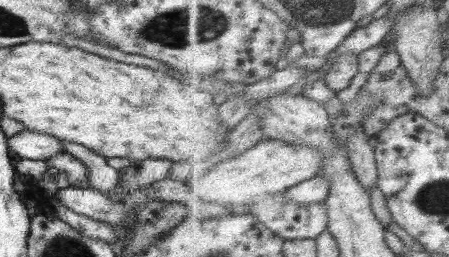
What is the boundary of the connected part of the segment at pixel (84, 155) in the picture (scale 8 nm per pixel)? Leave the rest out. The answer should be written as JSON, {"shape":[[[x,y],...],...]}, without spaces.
{"shape":[[[62,140],[62,145],[64,145],[64,152],[74,155],[76,159],[80,159],[86,165],[90,188],[97,189],[105,194],[118,189],[118,183],[122,183],[122,180],[120,180],[122,172],[110,167],[104,156],[98,155],[95,151],[79,143]]]}

